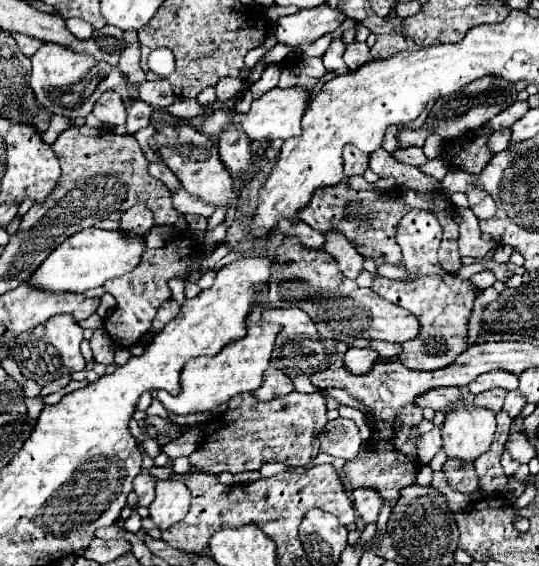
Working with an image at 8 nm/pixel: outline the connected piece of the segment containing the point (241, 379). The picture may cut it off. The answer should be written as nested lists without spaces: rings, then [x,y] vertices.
[[[257,323],[251,325],[243,341],[235,341],[227,345],[225,351],[215,357],[195,357],[181,371],[181,391],[177,395],[169,395],[167,391],[159,391],[157,399],[163,407],[173,415],[191,415],[191,413],[213,413],[221,403],[227,403],[231,397],[241,393],[251,393],[261,385],[261,375],[269,365],[275,335],[281,331],[275,323]]]

